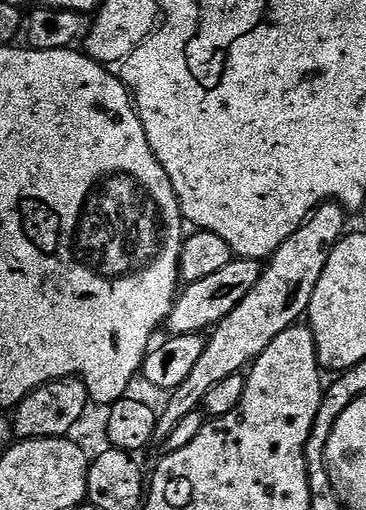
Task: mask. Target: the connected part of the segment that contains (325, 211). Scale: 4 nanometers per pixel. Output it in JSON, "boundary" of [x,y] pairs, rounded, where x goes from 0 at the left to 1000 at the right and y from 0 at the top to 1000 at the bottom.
{"boundary":[[[877,398],[743,498],[713,529],[705,559],[694,559],[694,567],[683,567],[683,575],[650,590],[645,604],[612,627],[577,643],[552,684],[552,700],[541,700],[519,739],[508,739],[508,747],[497,747],[497,755],[486,755],[456,776],[459,792],[448,806],[443,798],[426,824],[429,863],[459,861],[464,849],[475,849],[486,825],[530,810],[555,792],[563,771],[574,771],[596,747],[658,733],[719,692],[727,676],[760,661],[760,653],[811,639],[833,624],[847,582],[858,582],[858,559],[869,559],[869,543],[880,543],[880,527],[896,518],[913,480],[943,459],[940,427],[945,416],[926,398]]]}

